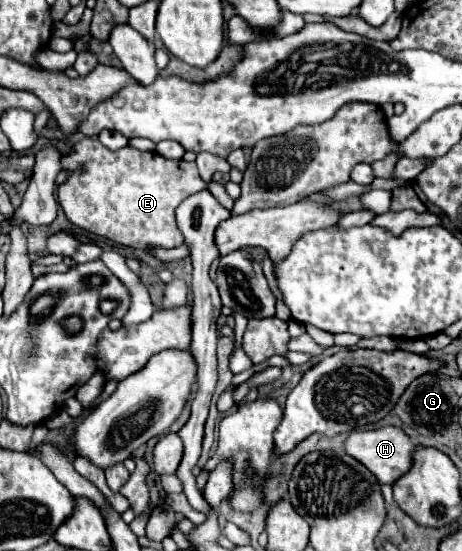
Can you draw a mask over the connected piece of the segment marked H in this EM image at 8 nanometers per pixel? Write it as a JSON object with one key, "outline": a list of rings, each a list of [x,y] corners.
{"outline":[[[379,427],[379,429],[365,429],[353,431],[345,441],[345,451],[351,457],[357,457],[381,483],[395,483],[413,467],[413,453],[417,445],[401,427]]]}

